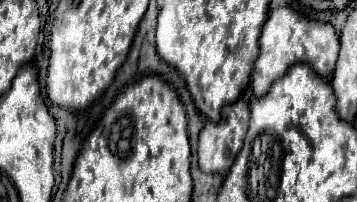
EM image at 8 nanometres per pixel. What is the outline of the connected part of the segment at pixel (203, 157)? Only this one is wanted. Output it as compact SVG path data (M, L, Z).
M241 98L235 104L229 104L221 112L221 122L207 122L199 136L199 168L203 172L211 174L227 174L231 170L231 164L235 162L235 156L243 148L243 138L249 128L249 104Z

